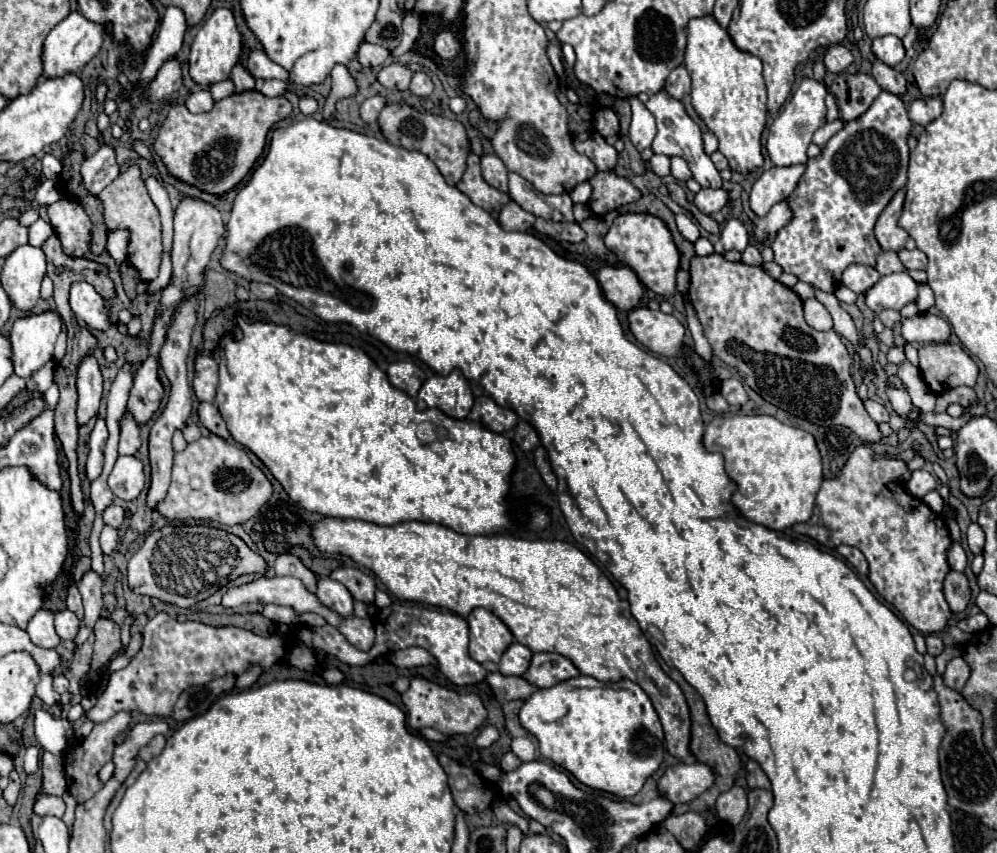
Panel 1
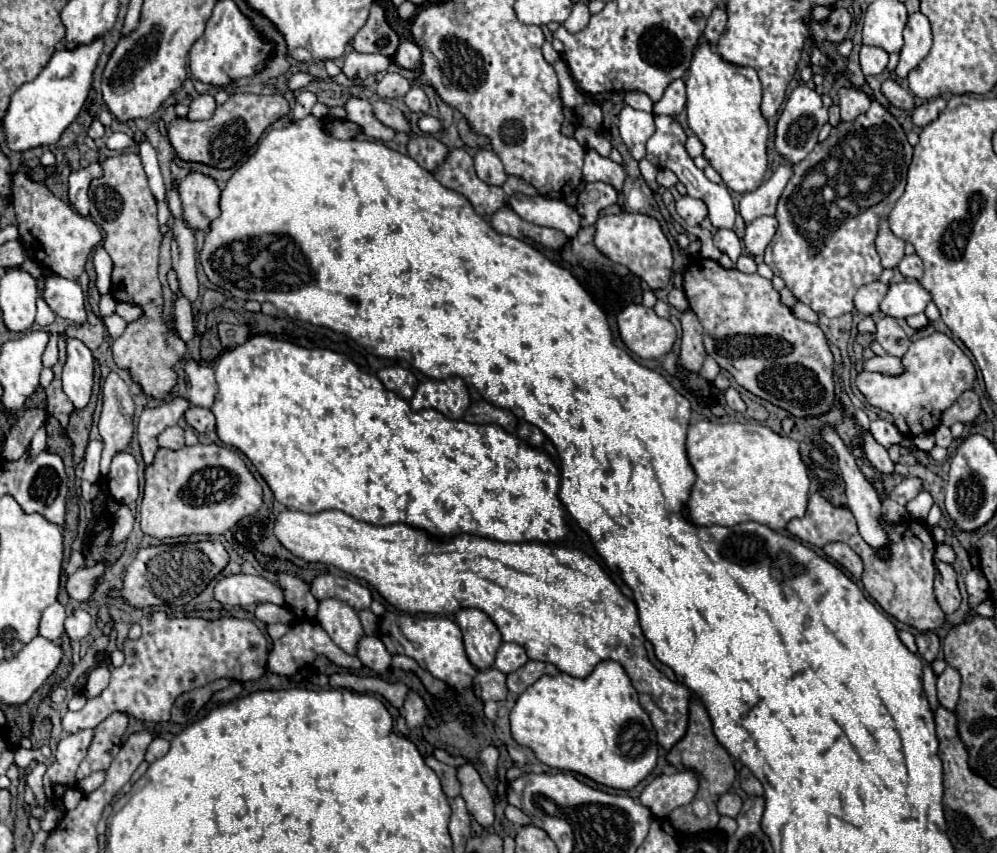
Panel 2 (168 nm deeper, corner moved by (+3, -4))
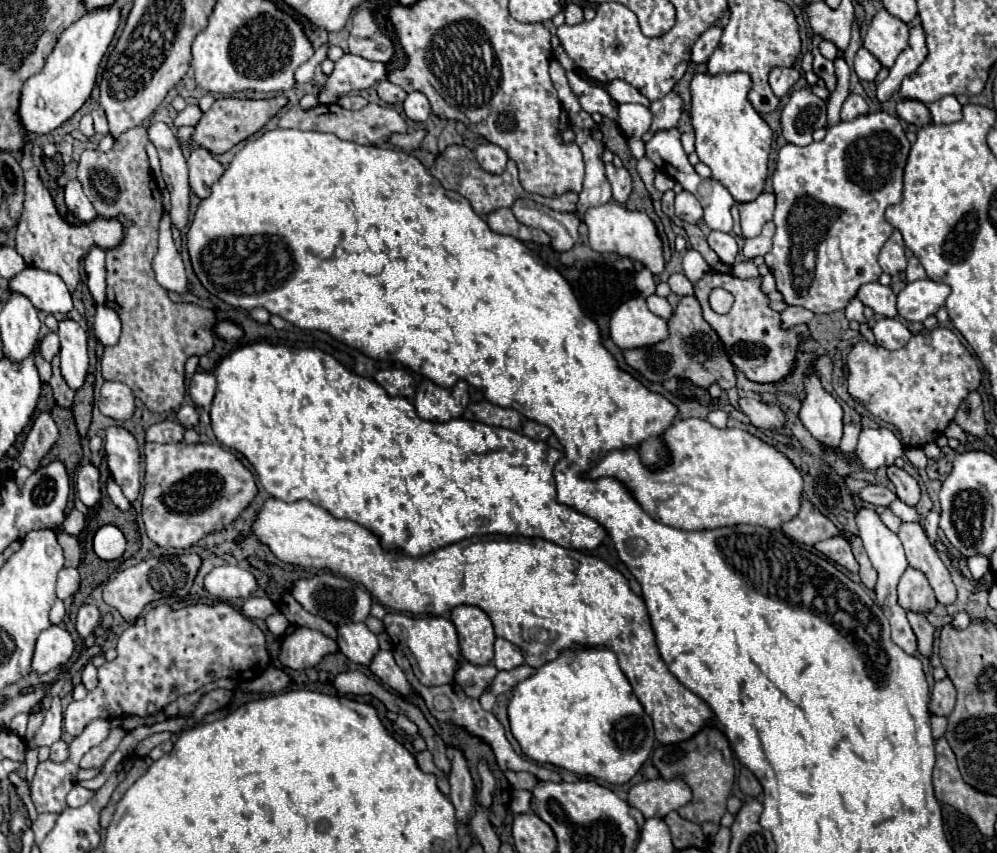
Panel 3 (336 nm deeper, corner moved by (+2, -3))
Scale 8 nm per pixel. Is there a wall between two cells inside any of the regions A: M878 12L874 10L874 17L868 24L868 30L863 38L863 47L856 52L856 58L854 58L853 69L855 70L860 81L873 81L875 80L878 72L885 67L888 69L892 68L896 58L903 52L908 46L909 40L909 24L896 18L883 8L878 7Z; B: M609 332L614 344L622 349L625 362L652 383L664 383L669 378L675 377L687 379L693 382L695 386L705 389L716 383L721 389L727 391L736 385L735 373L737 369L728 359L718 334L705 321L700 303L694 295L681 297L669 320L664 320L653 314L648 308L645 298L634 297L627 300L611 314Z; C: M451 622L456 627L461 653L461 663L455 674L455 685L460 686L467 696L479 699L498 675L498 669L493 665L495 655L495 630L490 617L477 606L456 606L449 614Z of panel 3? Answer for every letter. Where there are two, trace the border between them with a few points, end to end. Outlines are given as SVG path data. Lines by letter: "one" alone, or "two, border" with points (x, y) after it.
A: two, border (862, 47), (865, 47), (883, 66)
B: two, border (667, 320), (668, 335), (664, 339), (651, 345), (625, 349), (623, 351)
C: two, border (461, 660), (465, 659), (476, 664), (492, 663)

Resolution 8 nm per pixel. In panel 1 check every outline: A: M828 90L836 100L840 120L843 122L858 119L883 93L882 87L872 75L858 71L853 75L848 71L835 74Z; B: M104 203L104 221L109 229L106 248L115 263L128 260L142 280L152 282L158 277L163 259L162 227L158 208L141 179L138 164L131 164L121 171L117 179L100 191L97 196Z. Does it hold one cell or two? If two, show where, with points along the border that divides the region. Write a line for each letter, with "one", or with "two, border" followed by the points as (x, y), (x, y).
A: one
B: two, border (109, 231), (121, 227), (125, 227), (129, 231), (127, 259)

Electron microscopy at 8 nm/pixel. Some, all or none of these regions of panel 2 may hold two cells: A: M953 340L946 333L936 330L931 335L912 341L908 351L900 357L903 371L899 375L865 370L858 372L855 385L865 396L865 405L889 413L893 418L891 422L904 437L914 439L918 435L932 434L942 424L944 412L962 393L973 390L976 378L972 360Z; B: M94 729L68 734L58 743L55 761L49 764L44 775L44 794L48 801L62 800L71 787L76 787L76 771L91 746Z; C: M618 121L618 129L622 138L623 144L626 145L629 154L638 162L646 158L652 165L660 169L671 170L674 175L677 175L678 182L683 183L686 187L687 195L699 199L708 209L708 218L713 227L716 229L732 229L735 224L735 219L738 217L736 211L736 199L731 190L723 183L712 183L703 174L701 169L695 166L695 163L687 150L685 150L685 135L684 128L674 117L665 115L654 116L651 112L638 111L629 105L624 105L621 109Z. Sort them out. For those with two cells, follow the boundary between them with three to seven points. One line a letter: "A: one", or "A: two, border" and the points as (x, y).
A: one
B: one
C: two, border (654, 116), (653, 122), (655, 127), (645, 143), (646, 157)

